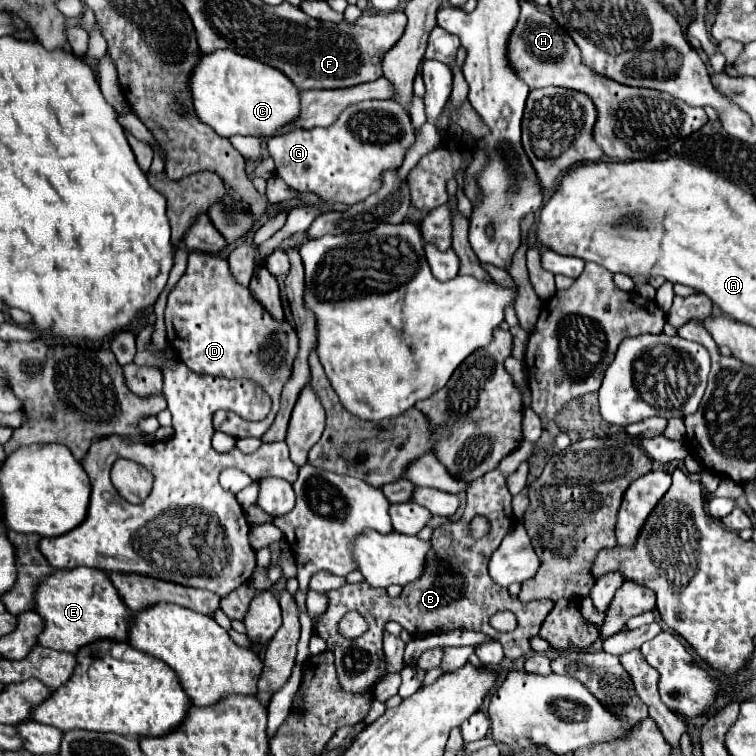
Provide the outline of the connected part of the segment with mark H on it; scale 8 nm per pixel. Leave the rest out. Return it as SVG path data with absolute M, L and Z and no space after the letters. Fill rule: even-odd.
M533 1L521 3L521 15L511 33L507 57L511 69L527 83L529 89L555 85L587 93L599 113L595 123L595 141L601 145L607 157L617 161L653 159L653 155L667 149L679 137L687 137L707 123L707 115L701 107L689 107L667 93L627 87L617 81L609 81L609 77L593 73L593 69L581 61L581 51L569 33L565 33L565 29L561 29L551 15L539 11Z

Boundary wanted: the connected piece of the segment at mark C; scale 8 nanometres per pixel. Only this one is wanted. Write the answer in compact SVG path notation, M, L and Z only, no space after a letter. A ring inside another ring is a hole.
M229 49L203 55L189 77L189 89L197 117L221 137L257 135L269 139L283 133L289 123L297 121L301 111L299 89L283 73Z

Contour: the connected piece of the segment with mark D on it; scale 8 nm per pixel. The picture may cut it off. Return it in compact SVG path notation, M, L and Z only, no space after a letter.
M193 251L187 269L175 289L169 293L165 309L167 339L177 359L199 375L219 375L227 379L247 377L257 381L273 399L273 409L261 423L241 419L234 412L218 410L213 415L215 431L223 431L235 439L261 437L273 423L279 411L279 395L291 377L293 359L299 349L299 339L289 323L277 323L251 297L247 287L241 287L229 273L229 263L221 255Z

